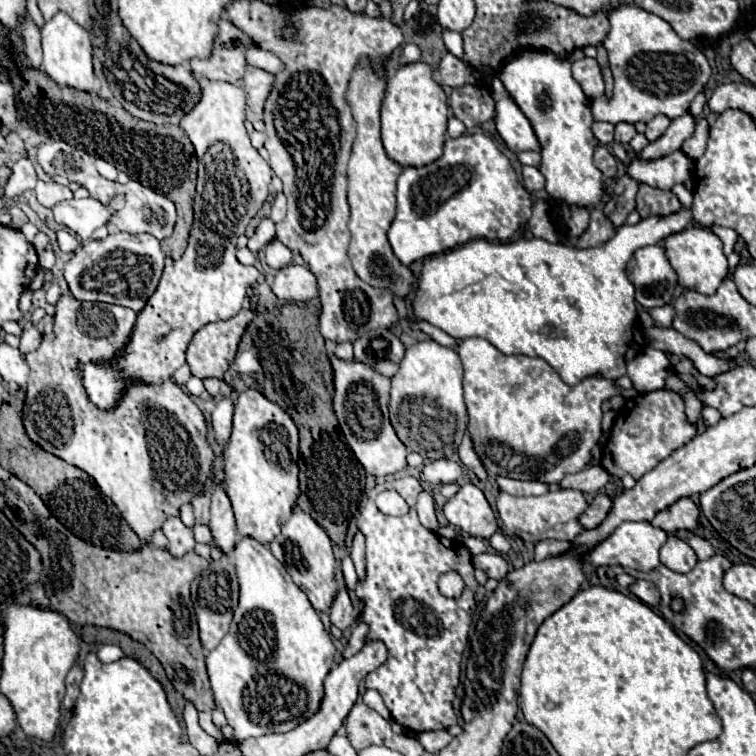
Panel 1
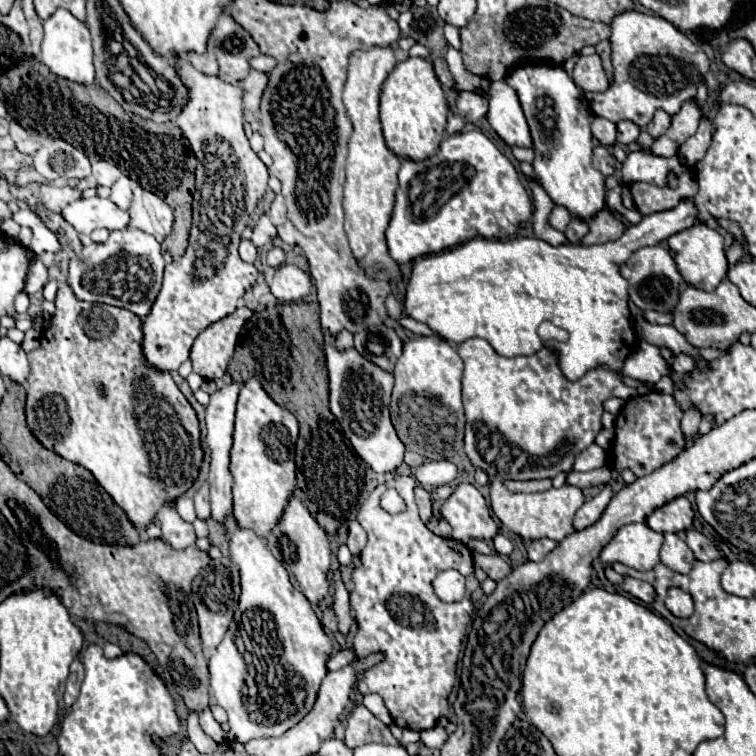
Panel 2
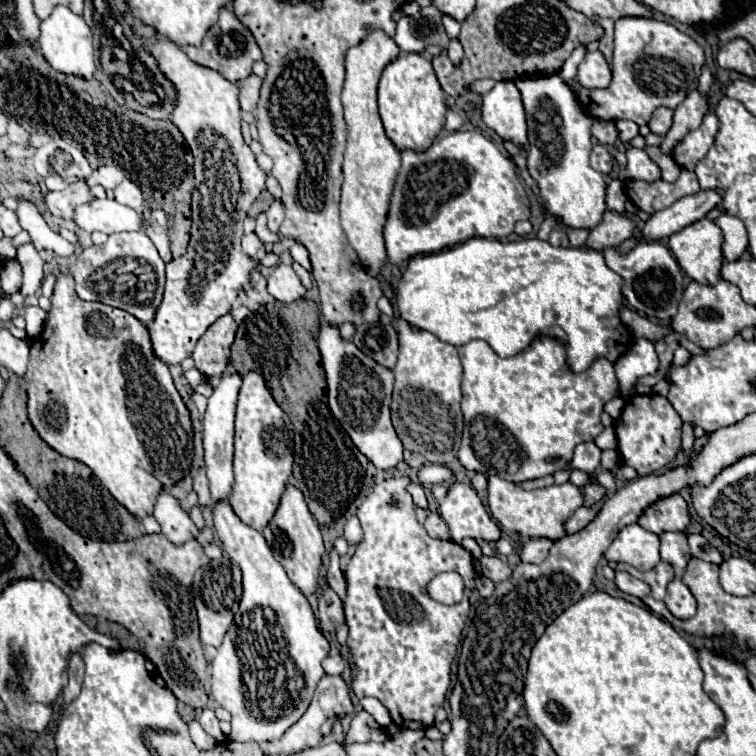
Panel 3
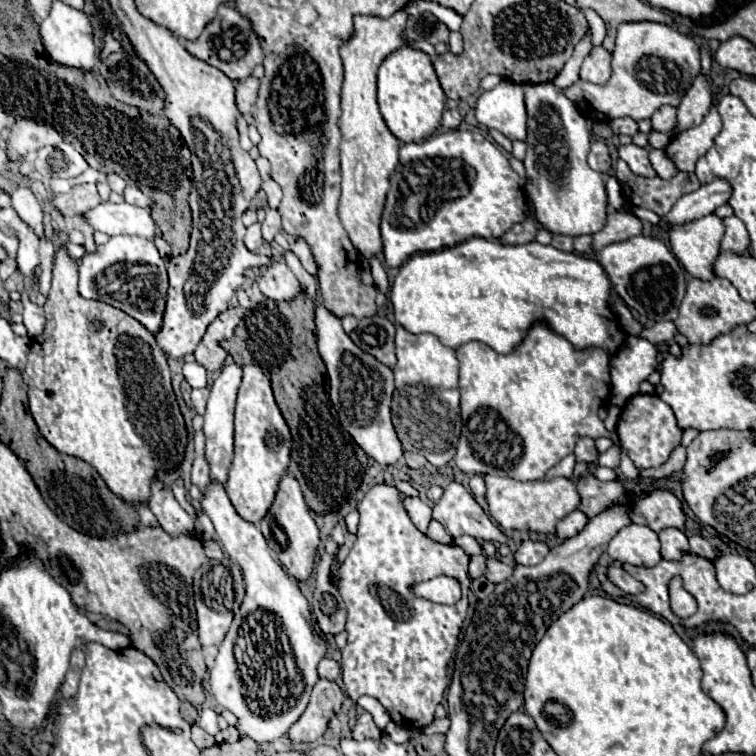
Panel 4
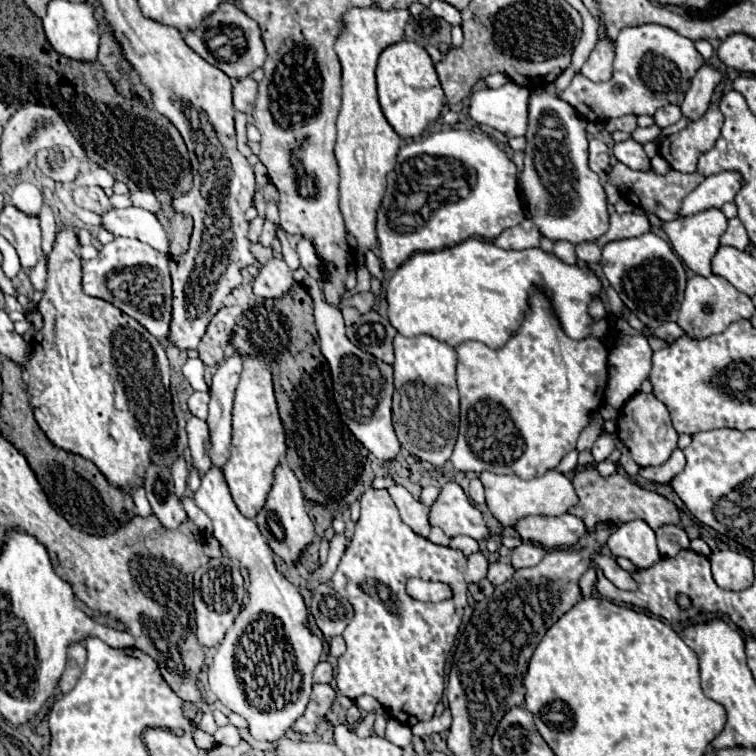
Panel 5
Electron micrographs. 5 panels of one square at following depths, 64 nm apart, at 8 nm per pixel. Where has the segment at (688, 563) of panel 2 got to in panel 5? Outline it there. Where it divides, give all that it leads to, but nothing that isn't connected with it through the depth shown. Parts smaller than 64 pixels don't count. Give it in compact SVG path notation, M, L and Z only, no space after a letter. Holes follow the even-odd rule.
M676 524L660 526L656 530L656 538L658 538L658 548L660 548L662 556L676 556L676 552L690 546L686 532Z

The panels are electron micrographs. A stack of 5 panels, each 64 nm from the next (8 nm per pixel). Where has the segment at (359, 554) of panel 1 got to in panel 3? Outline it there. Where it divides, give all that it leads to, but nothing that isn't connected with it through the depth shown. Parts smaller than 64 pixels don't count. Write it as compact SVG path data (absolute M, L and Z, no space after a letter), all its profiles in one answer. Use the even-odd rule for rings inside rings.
M356 516L348 518L346 526L344 526L344 538L350 542L350 544L358 544L362 540L362 528L360 528L360 522Z

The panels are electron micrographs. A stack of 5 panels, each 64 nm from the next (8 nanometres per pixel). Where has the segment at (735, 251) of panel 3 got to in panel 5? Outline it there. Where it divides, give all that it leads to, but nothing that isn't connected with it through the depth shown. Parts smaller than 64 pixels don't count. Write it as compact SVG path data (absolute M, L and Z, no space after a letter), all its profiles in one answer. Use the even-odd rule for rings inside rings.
M732 218L728 222L728 230L720 238L720 244L722 246L734 246L738 250L746 250L750 246L750 238L746 234L746 228L742 226L742 222L738 218Z

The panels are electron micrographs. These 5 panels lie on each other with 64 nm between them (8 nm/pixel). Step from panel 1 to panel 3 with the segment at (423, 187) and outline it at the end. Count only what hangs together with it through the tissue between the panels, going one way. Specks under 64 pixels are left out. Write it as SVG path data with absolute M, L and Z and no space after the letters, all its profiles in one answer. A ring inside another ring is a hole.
M479 128L442 134L430 144L430 148L422 152L402 150L402 168L398 172L394 186L396 188L392 190L390 210L384 224L384 240L386 240L388 262L396 266L410 260L410 256L452 248L474 236L506 238L512 234L514 224L518 220L528 220L530 216L528 196L518 180L514 164L496 148L492 141L482 135ZM472 140L474 140L474 186L472 186L472 170L466 164L468 144L472 144Z

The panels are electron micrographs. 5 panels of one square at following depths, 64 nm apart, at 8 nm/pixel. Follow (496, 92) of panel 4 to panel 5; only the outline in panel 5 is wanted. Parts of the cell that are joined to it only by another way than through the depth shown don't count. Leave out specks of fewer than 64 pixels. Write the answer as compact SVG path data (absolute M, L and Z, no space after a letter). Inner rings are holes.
M508 82L500 88L472 92L468 112L474 122L492 126L508 138L524 136L528 122L528 98L528 88Z

